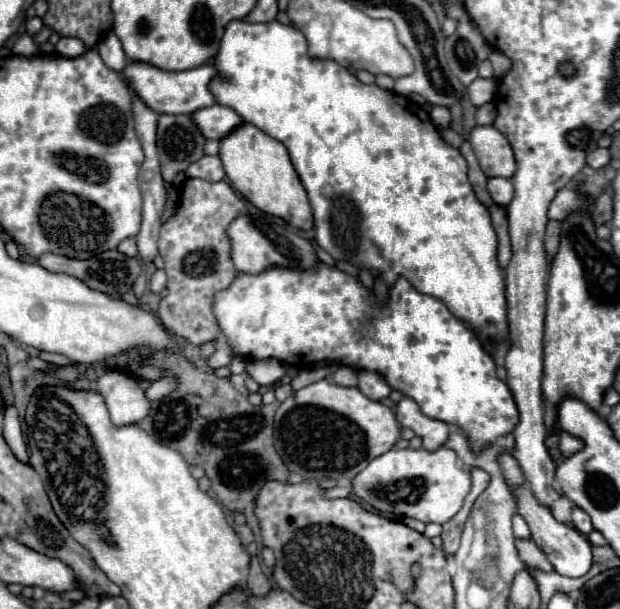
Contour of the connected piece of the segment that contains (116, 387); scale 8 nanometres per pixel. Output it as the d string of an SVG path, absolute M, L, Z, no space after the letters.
M121 371L103 373L97 379L97 391L99 395L103 395L111 423L115 423L117 427L137 425L147 417L149 401L131 375L125 375Z

